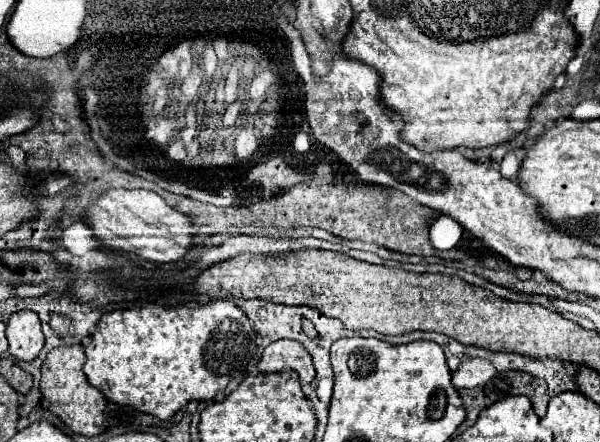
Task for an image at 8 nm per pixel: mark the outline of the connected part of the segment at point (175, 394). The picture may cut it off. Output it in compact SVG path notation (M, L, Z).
M218 298L208 304L186 302L174 306L152 302L102 314L92 342L86 346L88 360L84 364L84 374L108 400L120 406L132 406L160 420L170 420L190 400L212 400L218 392L226 390L230 380L246 376L254 354L254 328L232 300Z

